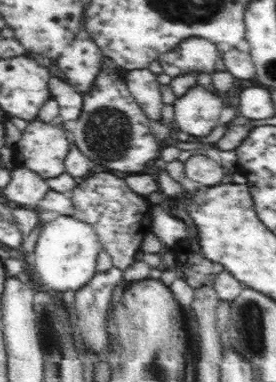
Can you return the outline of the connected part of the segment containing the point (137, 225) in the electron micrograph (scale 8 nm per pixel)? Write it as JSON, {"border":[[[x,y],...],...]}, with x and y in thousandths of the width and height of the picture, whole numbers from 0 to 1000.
{"border":[[[391,448],[348,453],[330,463],[286,471],[286,482],[250,505],[268,531],[275,576],[333,594],[362,626],[370,649],[399,665],[409,696],[428,707],[457,707],[486,683],[486,668],[551,599],[543,542],[457,484],[442,461],[420,463]]]}

